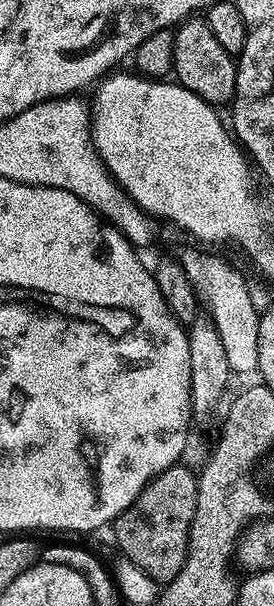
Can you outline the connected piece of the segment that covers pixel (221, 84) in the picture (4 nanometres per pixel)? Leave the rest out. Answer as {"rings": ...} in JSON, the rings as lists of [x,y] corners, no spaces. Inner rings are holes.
{"rings":[[[190,16],[180,23],[173,35],[173,43],[175,44],[173,74],[179,85],[191,92],[195,92],[195,96],[199,96],[207,103],[232,103],[235,84],[237,83],[237,63],[234,55],[229,54],[227,48],[223,48],[223,44],[219,44],[219,40],[215,40],[215,32],[211,32],[211,28],[206,24],[204,17]]]}

